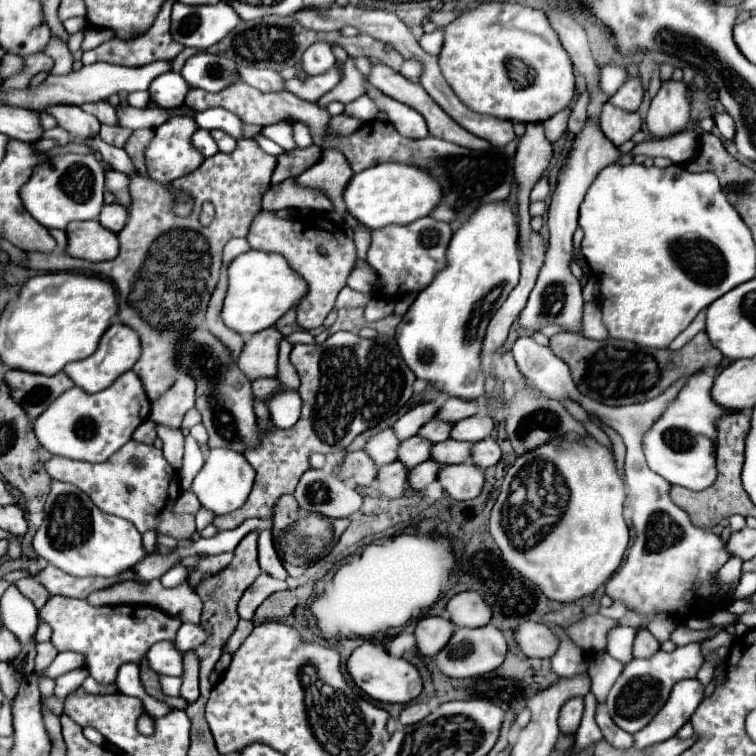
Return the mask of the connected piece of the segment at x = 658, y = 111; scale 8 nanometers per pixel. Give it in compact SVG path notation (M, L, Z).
M664 80L652 98L646 126L654 136L670 136L684 130L690 120L692 90L684 82Z

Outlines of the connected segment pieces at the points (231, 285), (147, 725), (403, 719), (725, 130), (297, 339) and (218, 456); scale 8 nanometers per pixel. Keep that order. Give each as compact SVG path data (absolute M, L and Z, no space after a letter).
M248 250L236 256L228 266L228 290L224 296L222 320L230 330L242 336L260 332L268 326L274 326L290 306L300 302L306 290L304 278L296 274L282 256L262 250Z
M144 712L137 722L138 731L144 735L152 735L154 733L154 718Z
M412 702L408 704L402 714L400 714L400 724L402 726L410 726L410 724L418 724L422 718L426 718L430 714L430 706L424 702Z
M716 114L716 126L720 130L720 134L726 138L726 140L734 140L734 134L736 134L736 124L734 120L728 116L728 114Z
M300 329L292 333L290 336L287 336L287 341L291 344L315 344L315 338L310 334L309 331Z
M228 448L210 450L202 470L196 474L196 478L192 482L192 490L198 494L198 500L202 502L204 508L222 516L222 514L238 510L246 502L246 498L252 490L254 474L256 474L254 468L248 464L248 460L240 452L234 452L234 450L228 450Z

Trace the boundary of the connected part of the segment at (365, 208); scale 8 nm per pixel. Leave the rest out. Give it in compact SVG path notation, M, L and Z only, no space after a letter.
M384 162L354 174L344 188L342 198L346 210L356 220L370 230L378 230L388 224L410 224L422 216L428 216L428 212L440 202L442 194L438 194L438 182L434 182L434 178L430 178L430 174L424 170L406 164Z

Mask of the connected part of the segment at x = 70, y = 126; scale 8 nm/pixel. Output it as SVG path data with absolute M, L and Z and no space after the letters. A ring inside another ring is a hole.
M66 104L50 106L50 108L46 108L46 112L50 112L58 120L58 126L62 126L64 130L70 132L70 138L72 138L74 144L80 144L80 146L90 148L92 154L96 156L96 160L102 162L100 152L96 152L90 146L90 140L100 134L100 122L94 116L86 114L78 106L66 106Z

